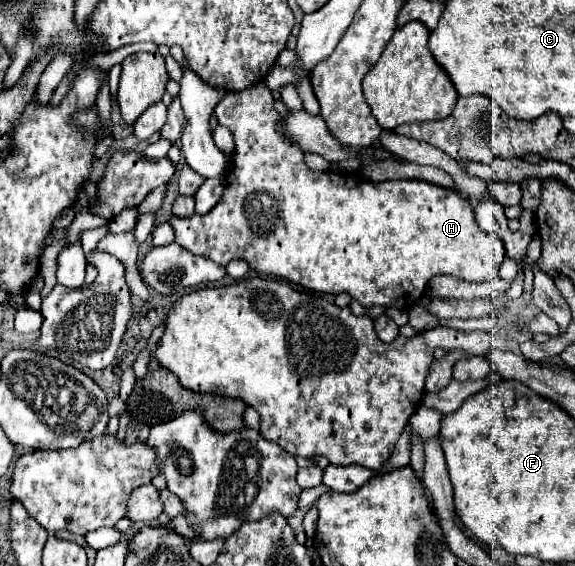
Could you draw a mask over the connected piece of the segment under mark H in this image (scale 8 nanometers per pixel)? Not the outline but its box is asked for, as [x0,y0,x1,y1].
[169,82,505,308]

